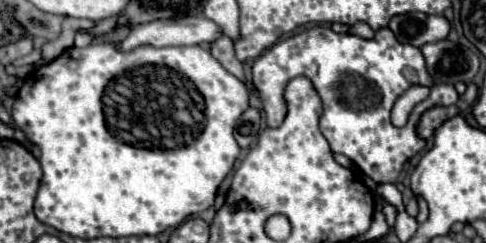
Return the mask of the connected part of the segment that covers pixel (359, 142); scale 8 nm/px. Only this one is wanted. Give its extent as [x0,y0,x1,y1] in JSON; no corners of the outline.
[251,26,459,184]

